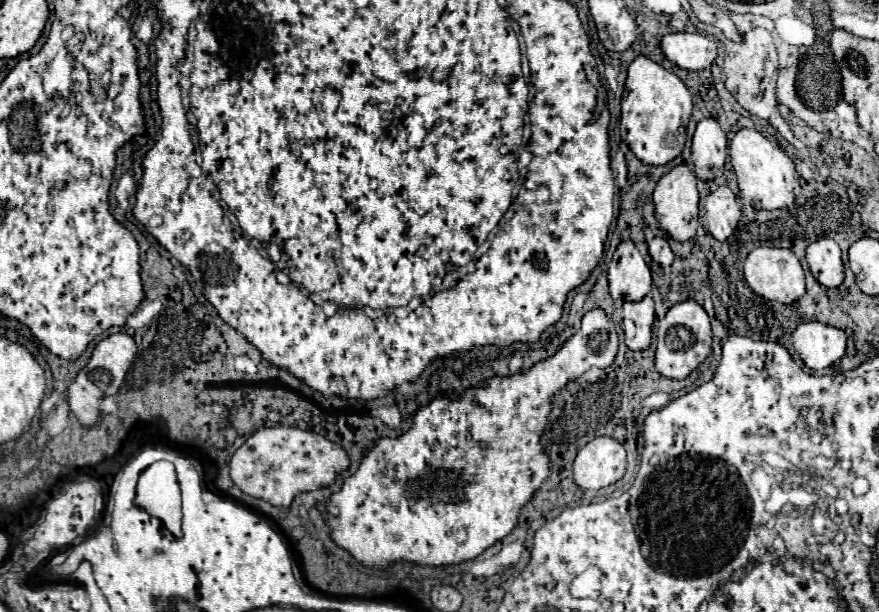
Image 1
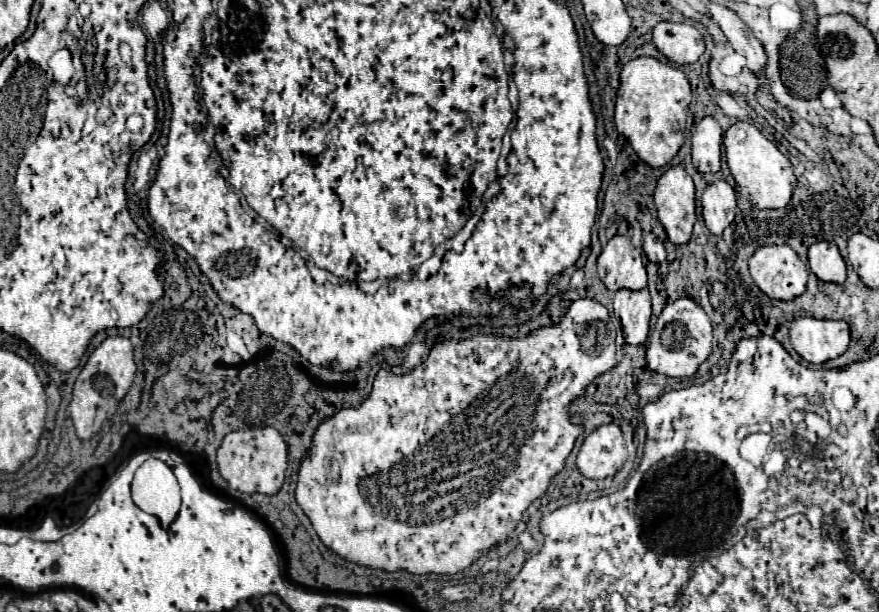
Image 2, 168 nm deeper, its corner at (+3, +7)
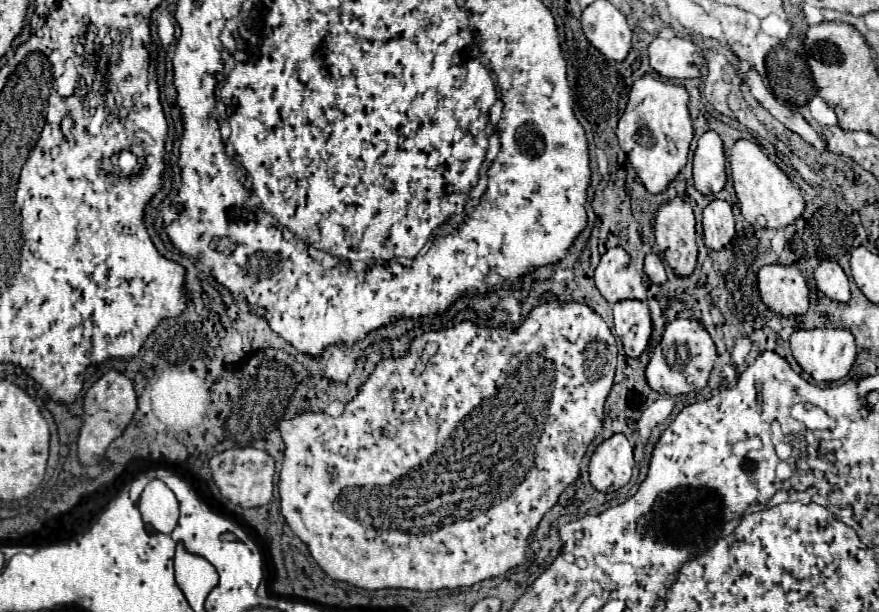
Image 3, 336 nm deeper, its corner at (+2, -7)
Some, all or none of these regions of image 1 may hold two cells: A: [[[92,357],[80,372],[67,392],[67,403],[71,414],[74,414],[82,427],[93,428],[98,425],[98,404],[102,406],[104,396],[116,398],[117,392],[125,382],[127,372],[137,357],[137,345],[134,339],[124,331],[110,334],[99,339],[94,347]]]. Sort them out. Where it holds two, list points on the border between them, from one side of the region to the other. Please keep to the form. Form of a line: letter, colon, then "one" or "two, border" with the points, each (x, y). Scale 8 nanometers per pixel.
A: one

